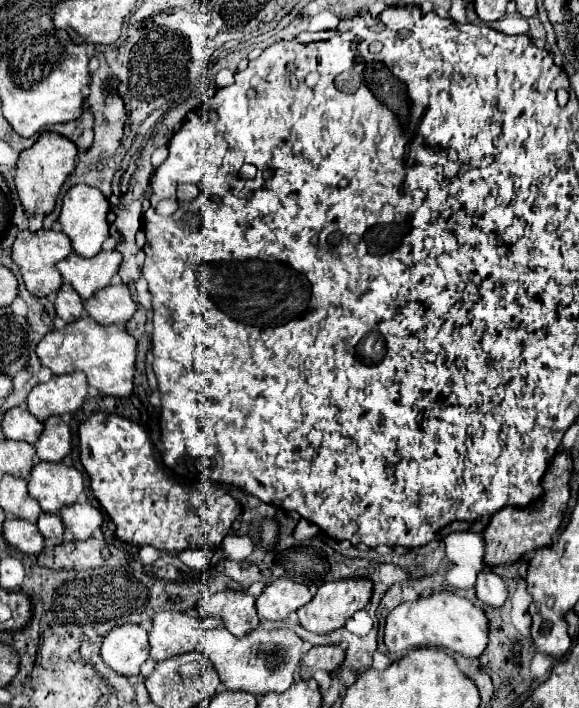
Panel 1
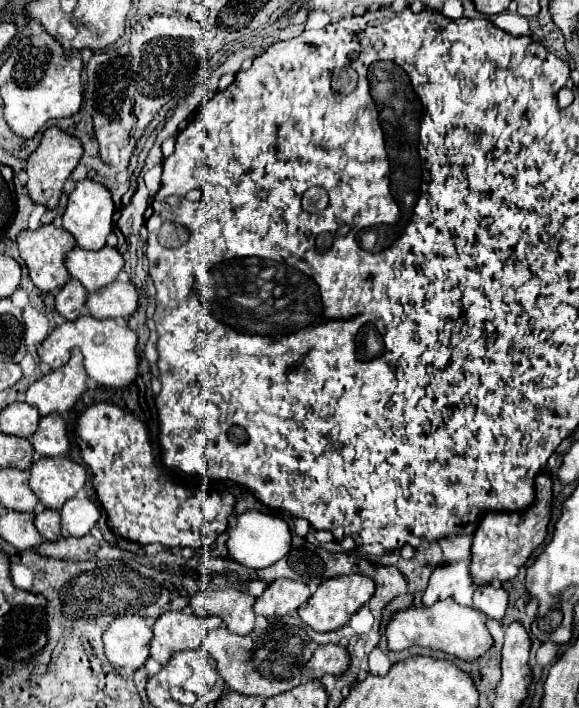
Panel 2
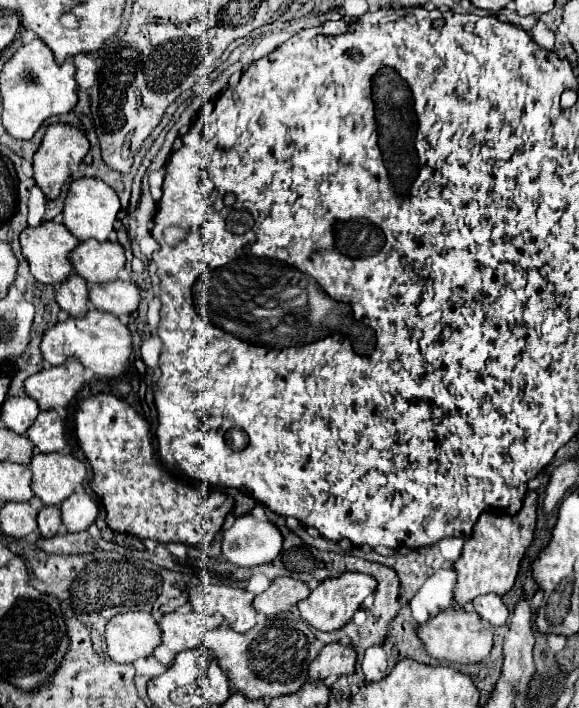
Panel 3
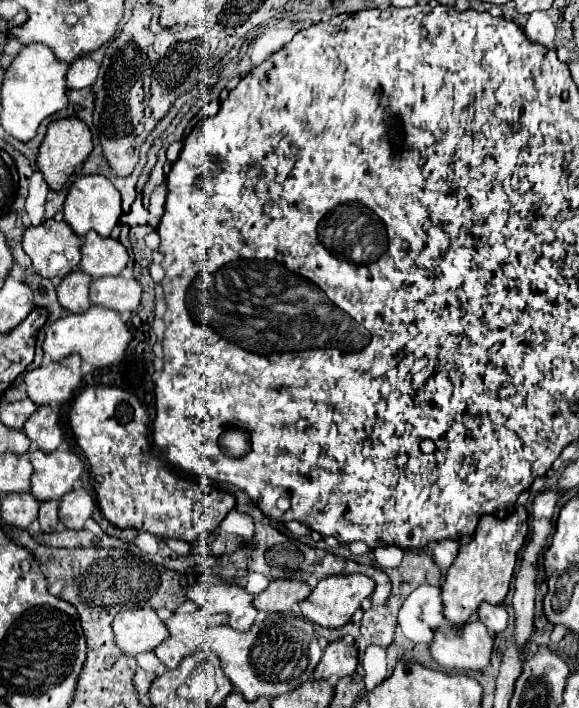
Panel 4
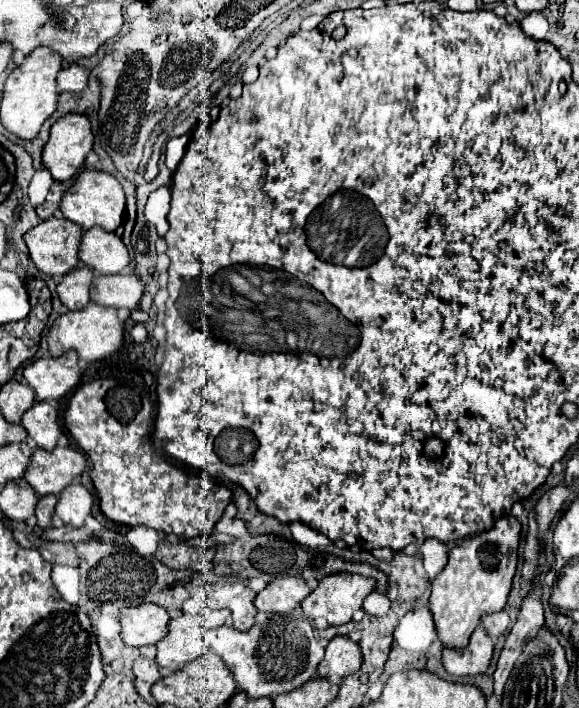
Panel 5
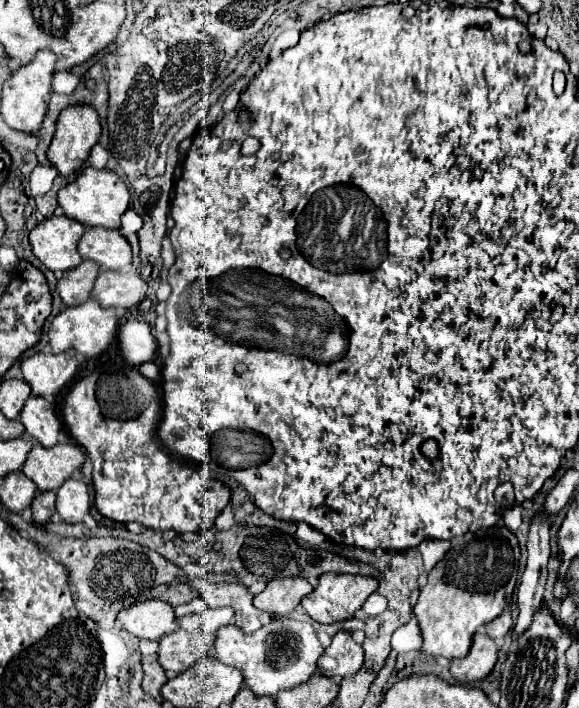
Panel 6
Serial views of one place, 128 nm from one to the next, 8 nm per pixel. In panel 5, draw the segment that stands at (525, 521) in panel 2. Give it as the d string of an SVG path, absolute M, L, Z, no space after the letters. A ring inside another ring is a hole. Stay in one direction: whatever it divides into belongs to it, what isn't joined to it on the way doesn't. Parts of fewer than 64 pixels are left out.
M504 516L496 524L476 536L464 538L448 554L446 568L432 580L430 610L438 628L440 642L450 648L464 648L470 634L480 624L482 614L498 612L504 608L512 578L516 574L518 544L520 544L522 524L516 516Z

